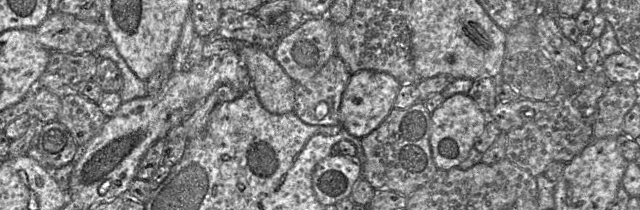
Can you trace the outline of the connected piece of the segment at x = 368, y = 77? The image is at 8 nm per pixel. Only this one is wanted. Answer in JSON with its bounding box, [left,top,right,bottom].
[340,70,401,139]

